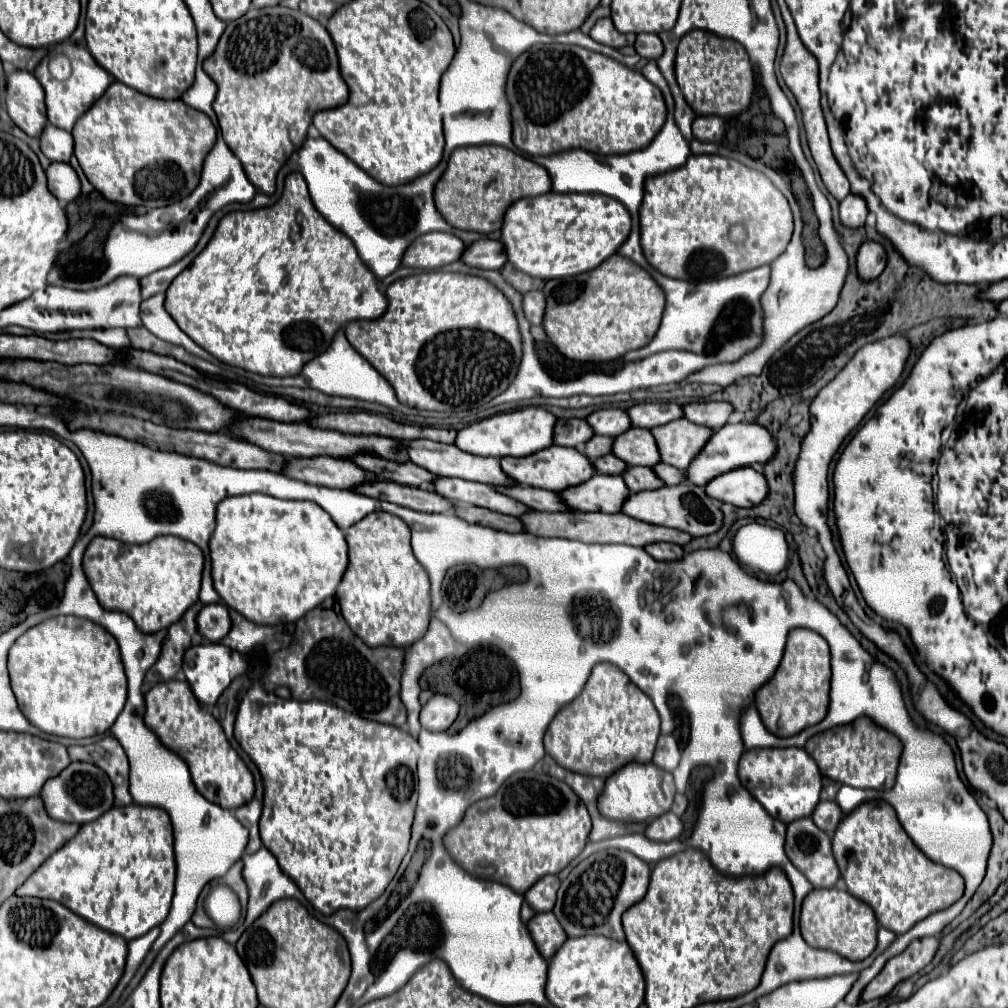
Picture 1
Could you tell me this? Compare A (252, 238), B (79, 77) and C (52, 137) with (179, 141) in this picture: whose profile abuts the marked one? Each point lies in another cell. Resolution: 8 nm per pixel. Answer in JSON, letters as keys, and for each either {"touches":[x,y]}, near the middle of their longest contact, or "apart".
{"A":"apart","B":{"touches":[91,104]},"C":{"touches":[72,142]}}

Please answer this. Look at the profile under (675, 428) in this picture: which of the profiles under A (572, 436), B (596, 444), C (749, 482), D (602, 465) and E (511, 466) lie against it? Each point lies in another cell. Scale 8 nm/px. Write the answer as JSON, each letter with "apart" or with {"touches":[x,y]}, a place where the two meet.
{"A":"apart","B":"apart","C":"apart","D":"apart","E":"apart"}

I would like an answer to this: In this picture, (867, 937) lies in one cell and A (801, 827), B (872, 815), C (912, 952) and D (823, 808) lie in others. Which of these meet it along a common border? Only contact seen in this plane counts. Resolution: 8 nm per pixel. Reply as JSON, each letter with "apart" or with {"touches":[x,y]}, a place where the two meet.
{"A":{"touches":[824,887]},"B":{"touches":[864,902]},"C":"apart","D":"apart"}

